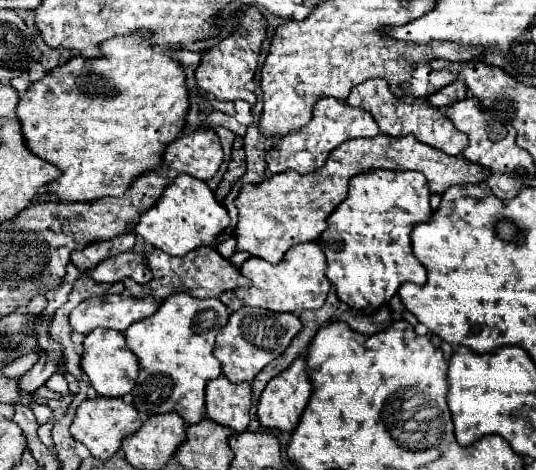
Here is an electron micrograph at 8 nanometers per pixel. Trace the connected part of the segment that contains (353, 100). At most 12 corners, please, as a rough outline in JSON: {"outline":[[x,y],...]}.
{"outline":[[383,79],[351,89],[347,105],[381,133],[415,135],[461,155],[467,137],[427,99],[395,97]]}

